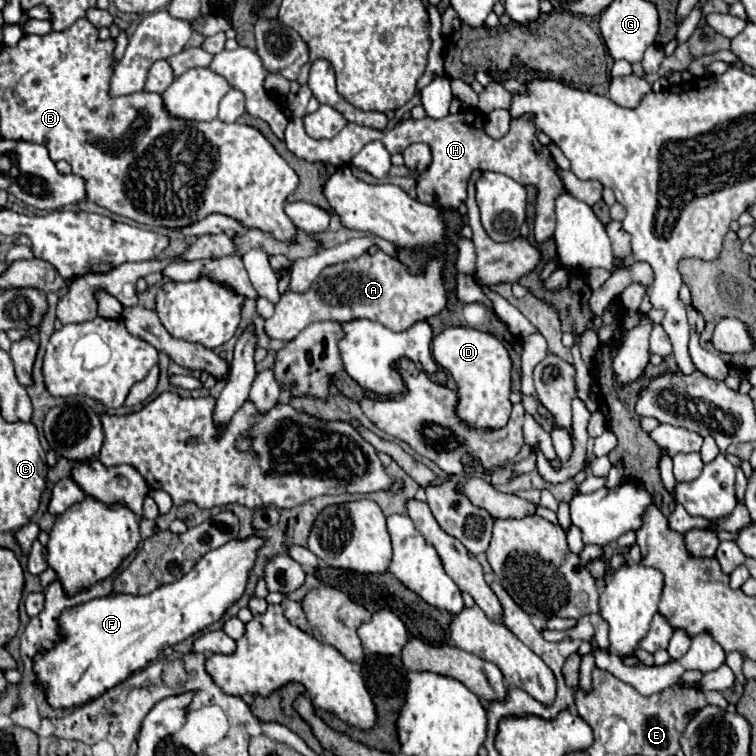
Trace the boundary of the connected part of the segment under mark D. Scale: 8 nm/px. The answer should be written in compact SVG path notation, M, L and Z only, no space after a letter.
M452 326L434 336L432 352L436 362L446 368L458 384L458 416L478 428L502 428L510 418L510 370L512 362L504 346L486 332Z

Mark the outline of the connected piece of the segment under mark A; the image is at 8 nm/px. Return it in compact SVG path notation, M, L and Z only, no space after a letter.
M382 250L374 254L366 252L366 256L354 258L350 262L328 266L312 284L310 292L282 294L274 316L264 322L264 332L272 340L290 342L312 322L350 322L358 318L368 318L394 332L402 332L412 324L428 320L430 316L444 310L446 290L442 286L442 266L444 258L434 258L426 264L422 274L414 276L400 260L386 256Z

